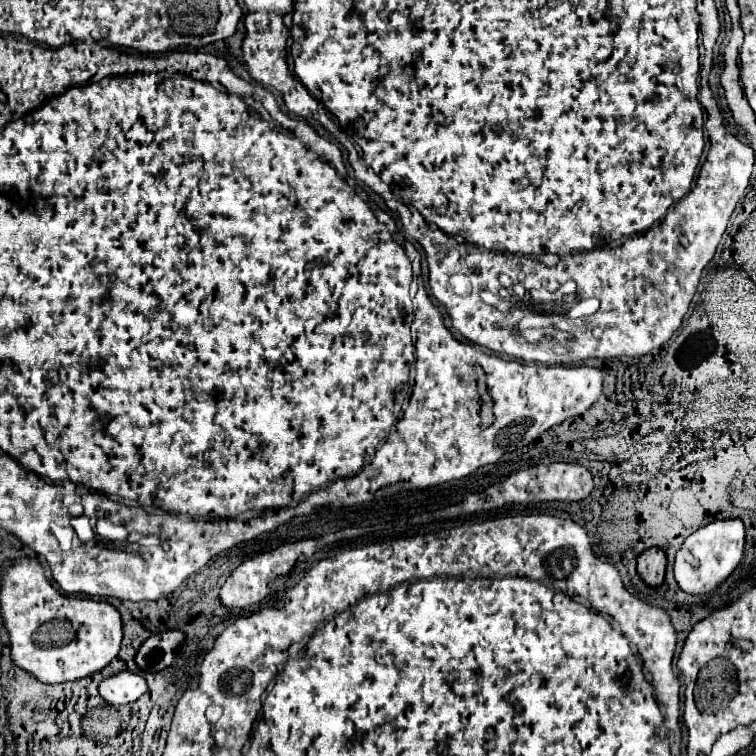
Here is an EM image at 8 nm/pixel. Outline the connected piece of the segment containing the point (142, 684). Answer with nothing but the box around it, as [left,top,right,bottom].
[98,671,148,705]

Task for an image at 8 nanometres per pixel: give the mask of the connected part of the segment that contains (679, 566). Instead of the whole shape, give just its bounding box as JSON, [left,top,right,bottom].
[674,519,744,595]

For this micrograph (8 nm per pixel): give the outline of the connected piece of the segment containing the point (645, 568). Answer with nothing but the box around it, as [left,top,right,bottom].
[638,547,666,587]

